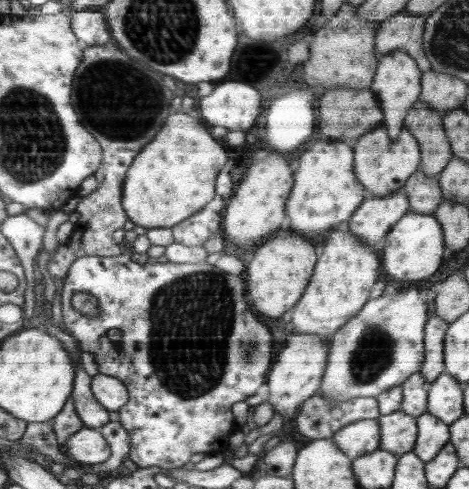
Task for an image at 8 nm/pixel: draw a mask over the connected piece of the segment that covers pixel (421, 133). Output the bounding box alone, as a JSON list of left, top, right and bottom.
[404,99,452,178]

